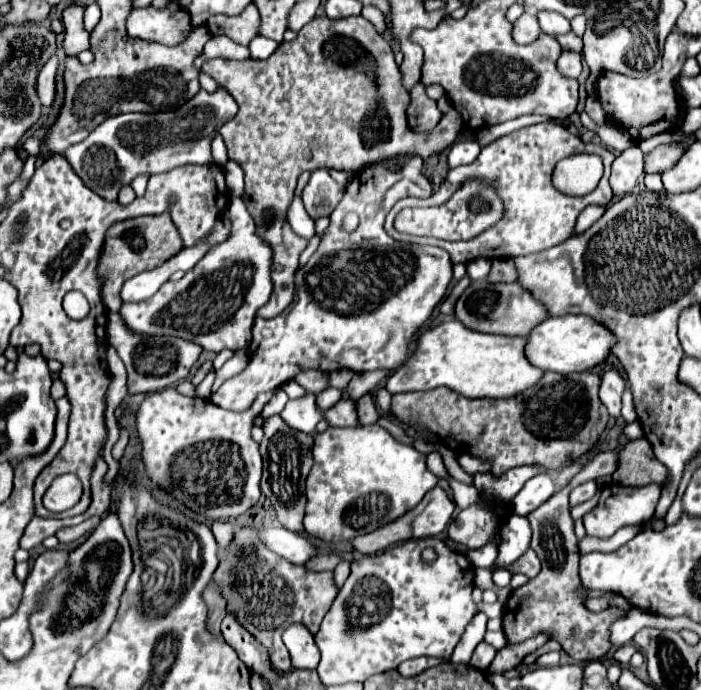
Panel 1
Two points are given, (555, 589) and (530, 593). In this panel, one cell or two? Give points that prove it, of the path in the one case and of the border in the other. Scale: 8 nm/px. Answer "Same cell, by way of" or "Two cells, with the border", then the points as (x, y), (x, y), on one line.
Same cell, by way of (543, 587)

